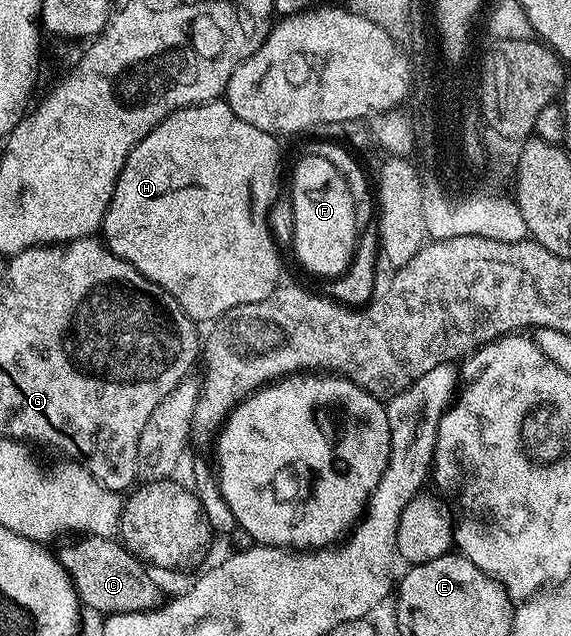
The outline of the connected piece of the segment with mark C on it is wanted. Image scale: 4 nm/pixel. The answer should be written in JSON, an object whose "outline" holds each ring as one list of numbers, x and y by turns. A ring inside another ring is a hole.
{"outline":[[96,535,79,537,76,543,57,551,60,565,67,571,75,594,84,608,100,611,106,617,117,613,137,613,151,611,161,602,159,587,151,583,147,576,148,568,140,560,128,553,122,542,115,539,102,539]]}

